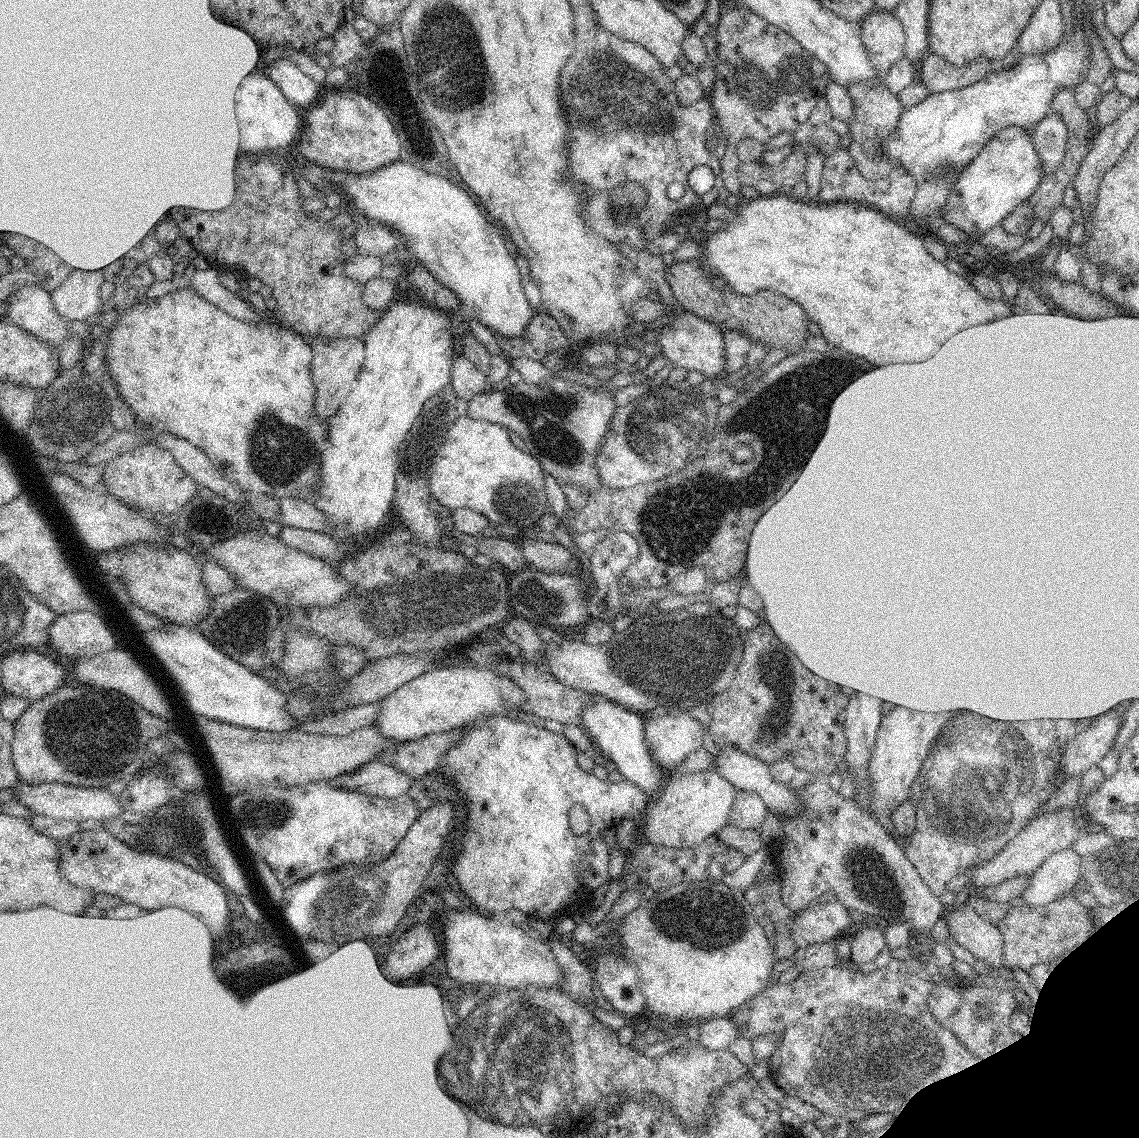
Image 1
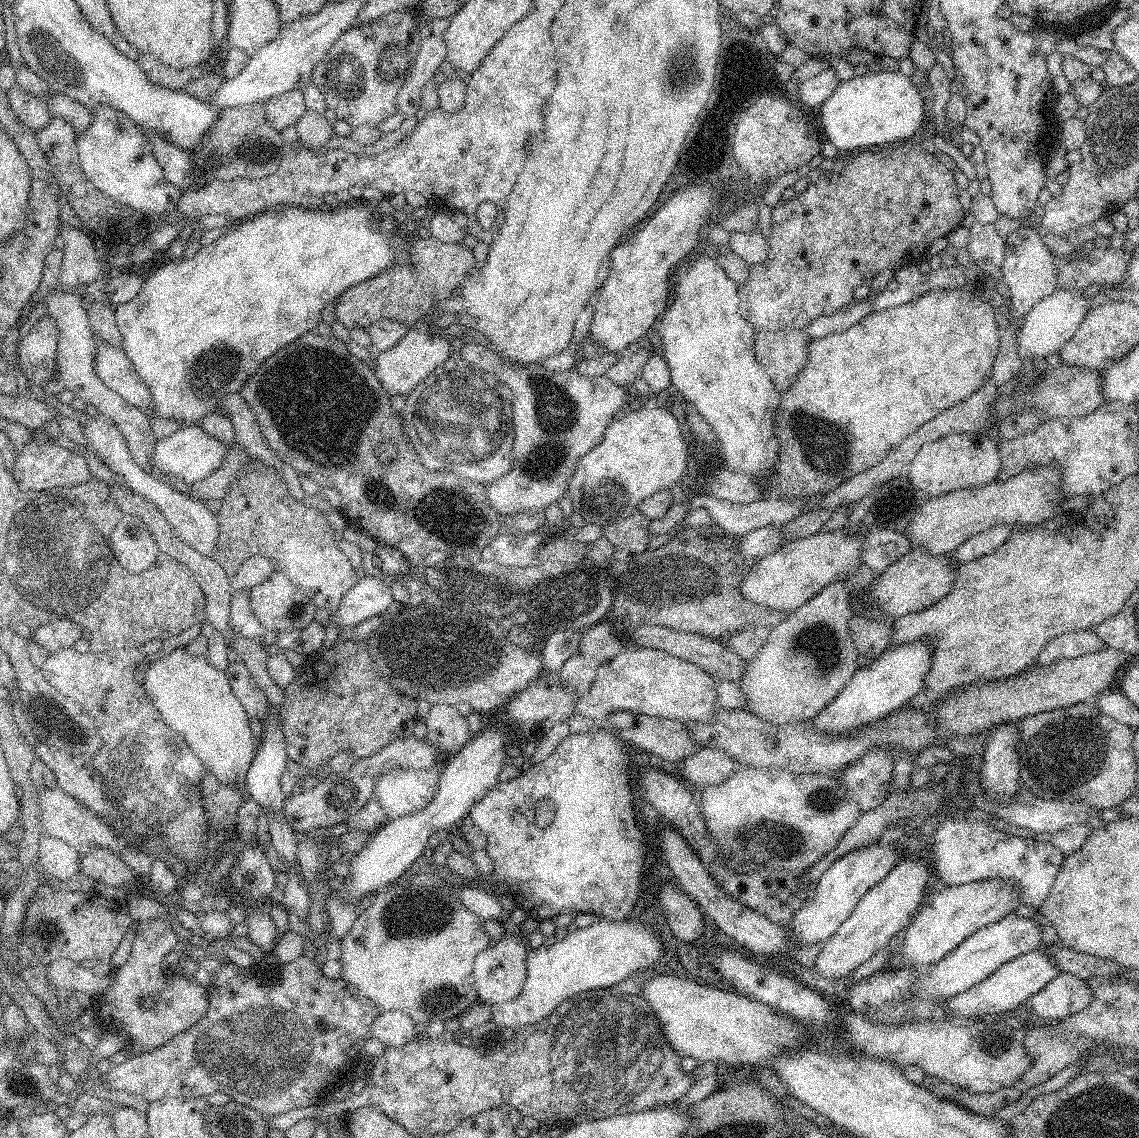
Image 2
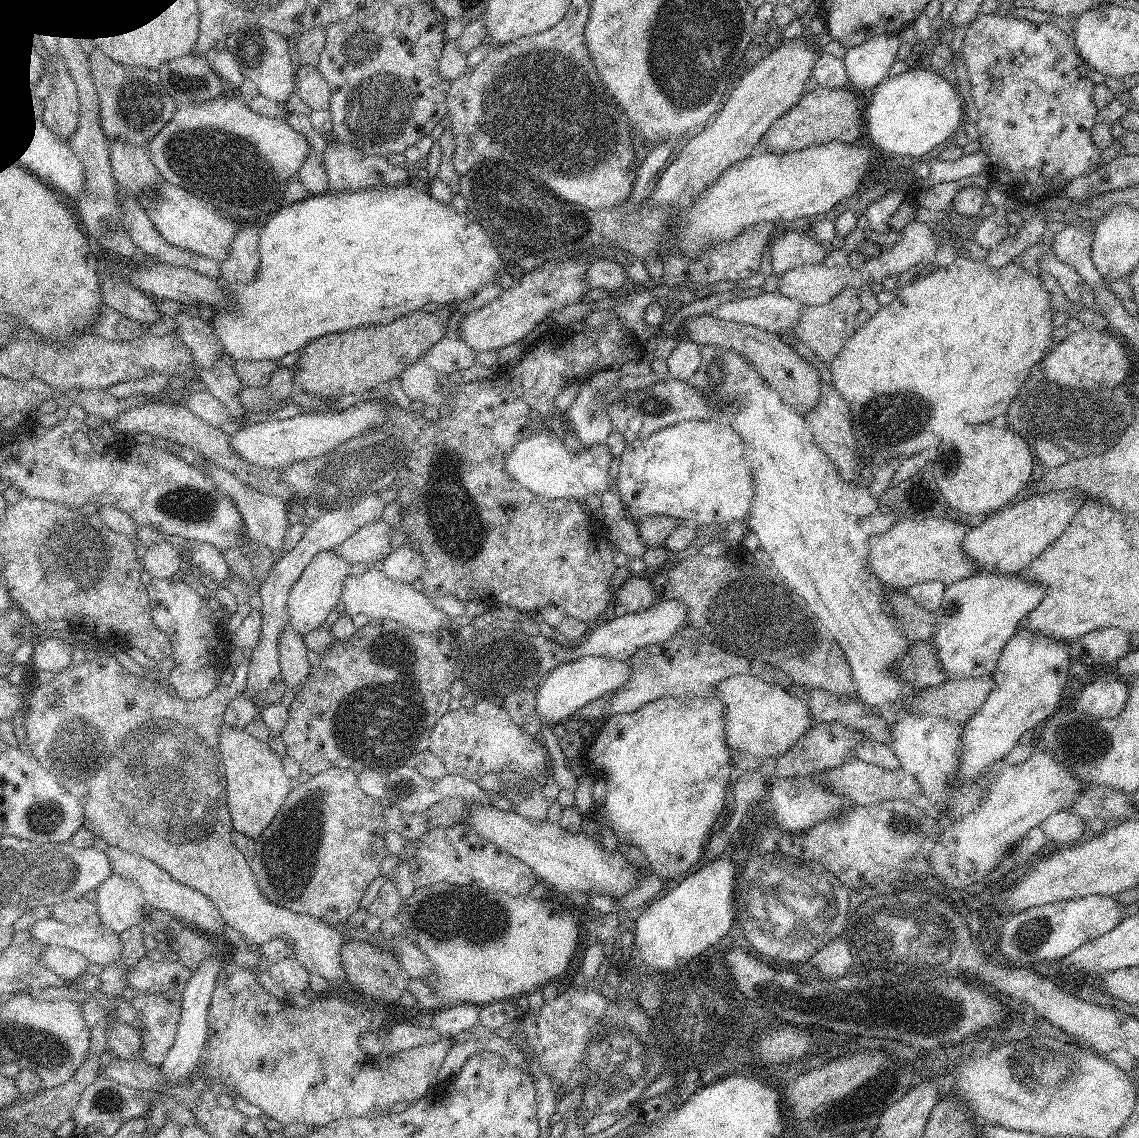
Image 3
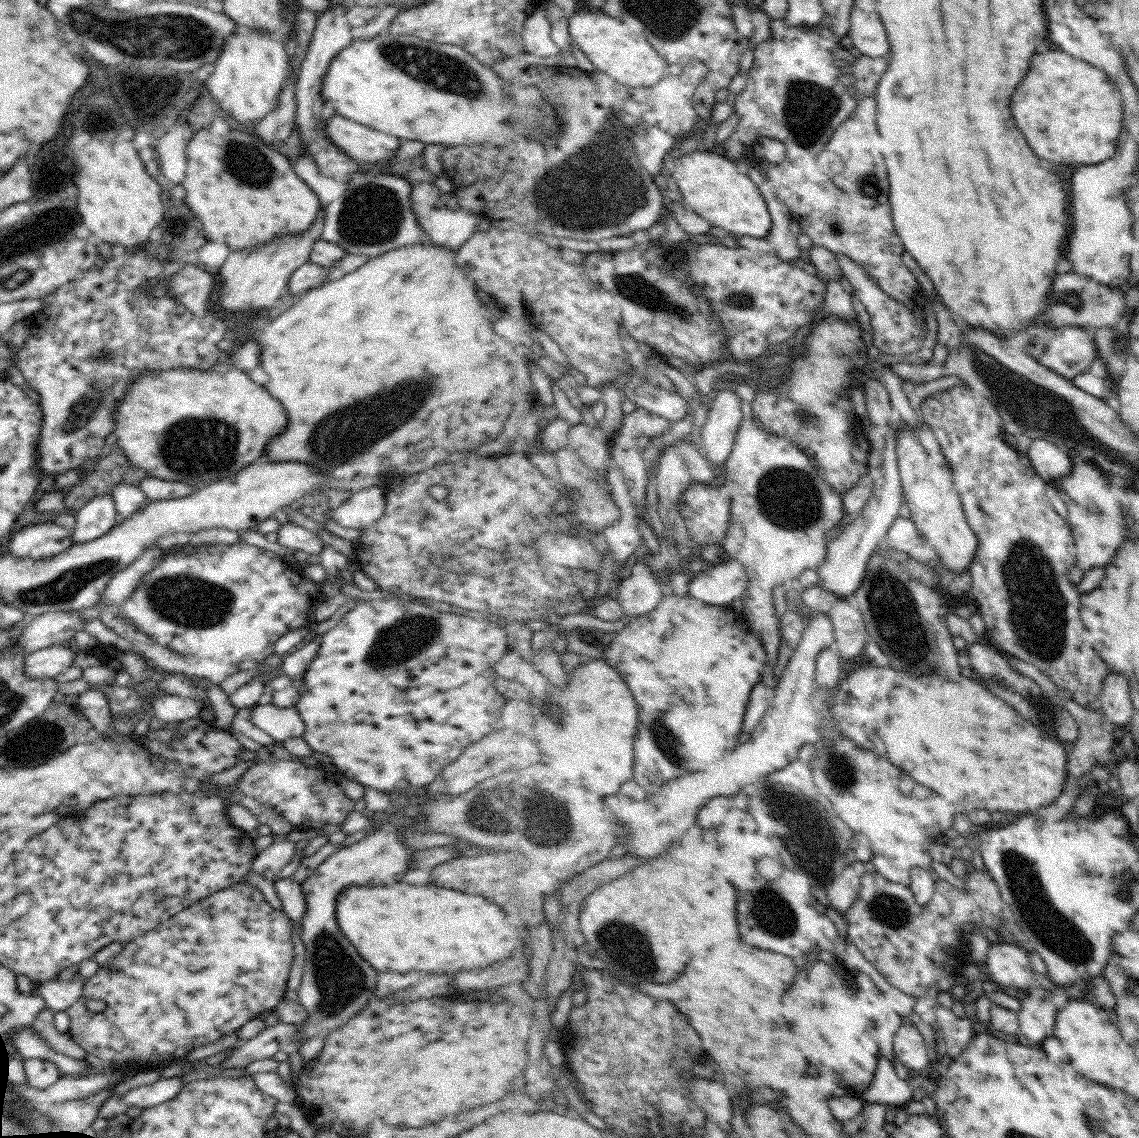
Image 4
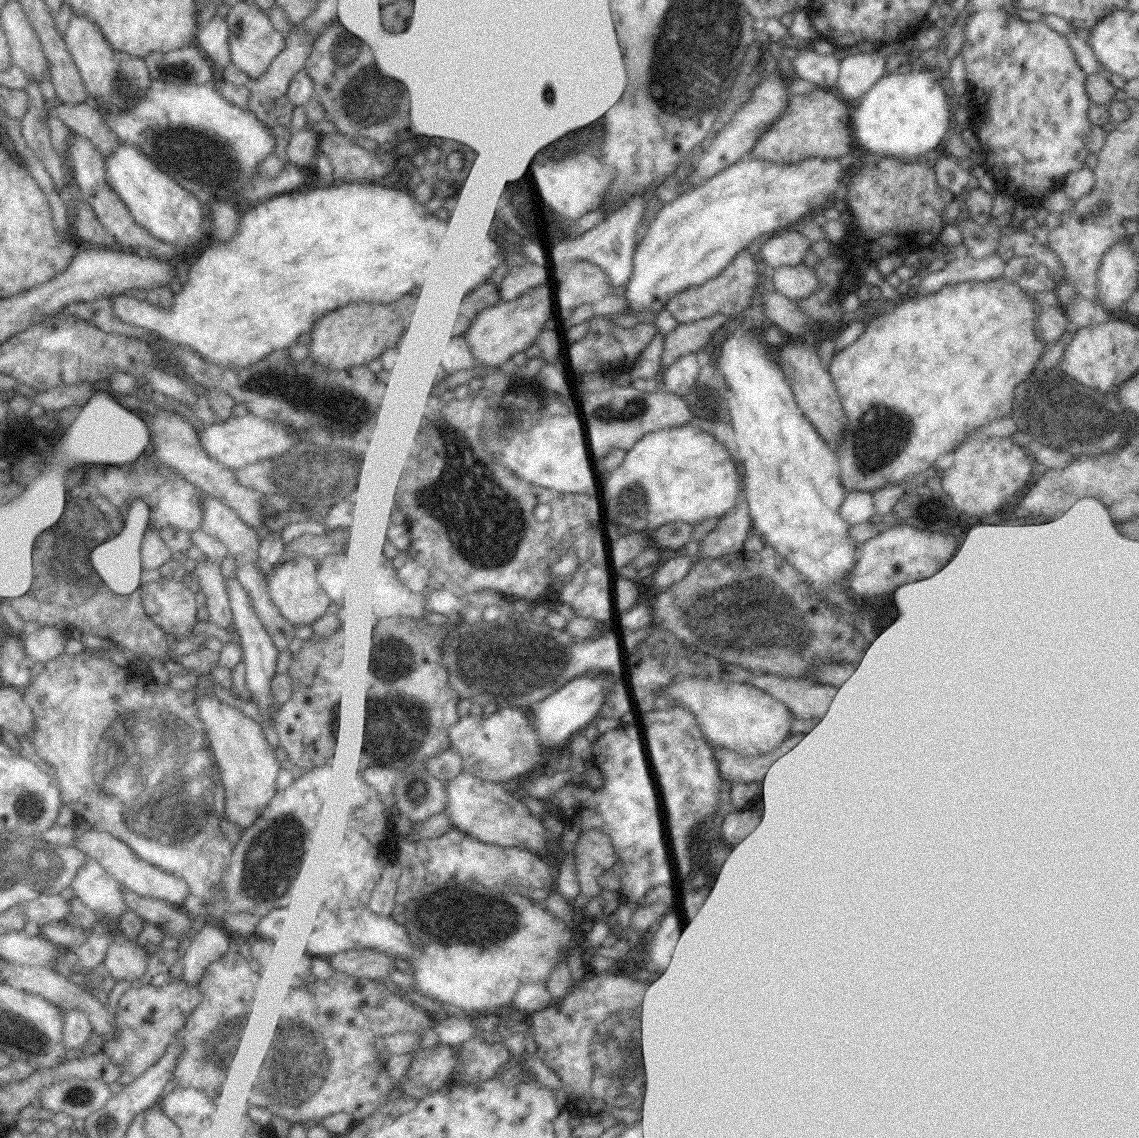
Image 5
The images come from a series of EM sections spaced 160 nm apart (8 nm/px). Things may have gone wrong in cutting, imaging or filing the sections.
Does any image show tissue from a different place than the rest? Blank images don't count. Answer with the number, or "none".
4

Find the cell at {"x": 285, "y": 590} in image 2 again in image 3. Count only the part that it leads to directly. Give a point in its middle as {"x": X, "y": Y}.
{"x": 317, "y": 594}

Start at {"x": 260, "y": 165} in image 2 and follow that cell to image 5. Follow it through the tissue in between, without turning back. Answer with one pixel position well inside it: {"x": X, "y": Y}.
{"x": 270, "y": 102}

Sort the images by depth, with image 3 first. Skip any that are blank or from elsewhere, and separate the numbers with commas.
3, 5, 1, 2

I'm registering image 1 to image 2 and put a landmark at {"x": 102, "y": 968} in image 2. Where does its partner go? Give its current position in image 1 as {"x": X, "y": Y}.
{"x": 1033, "y": 970}

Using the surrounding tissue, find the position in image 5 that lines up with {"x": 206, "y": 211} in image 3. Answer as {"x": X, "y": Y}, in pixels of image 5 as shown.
{"x": 196, "y": 205}

